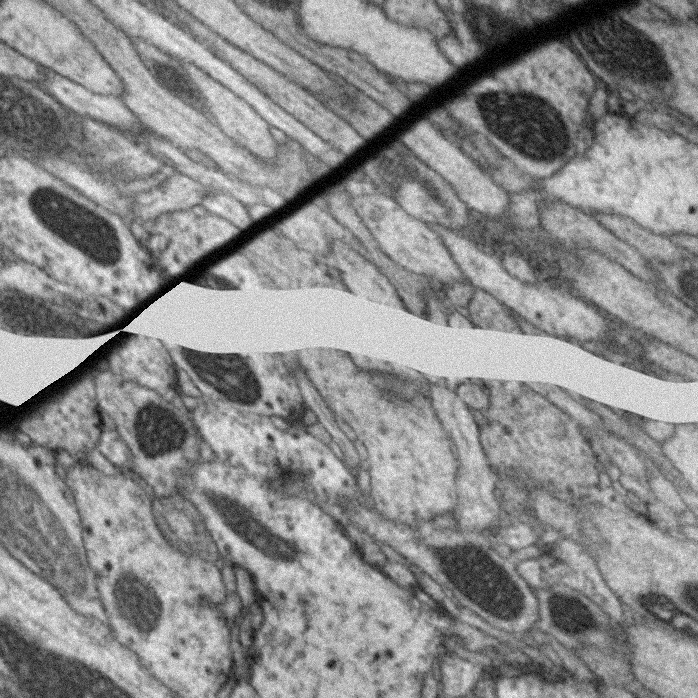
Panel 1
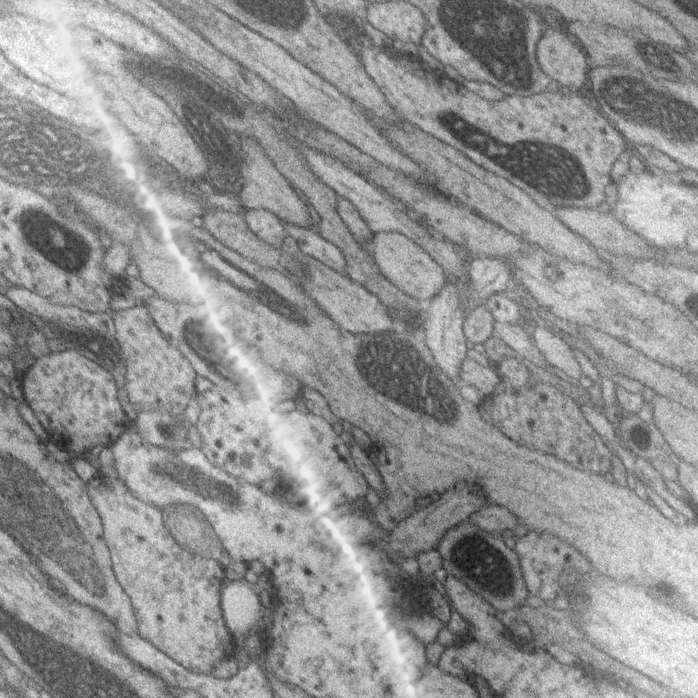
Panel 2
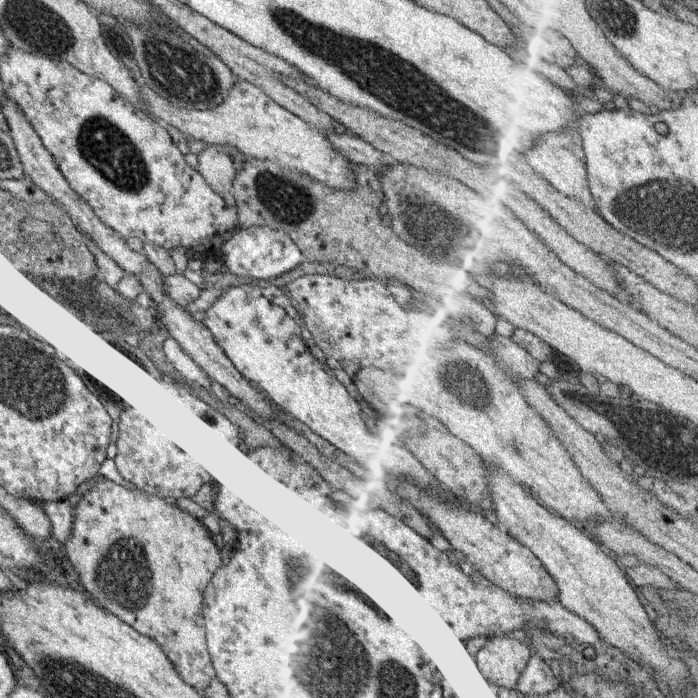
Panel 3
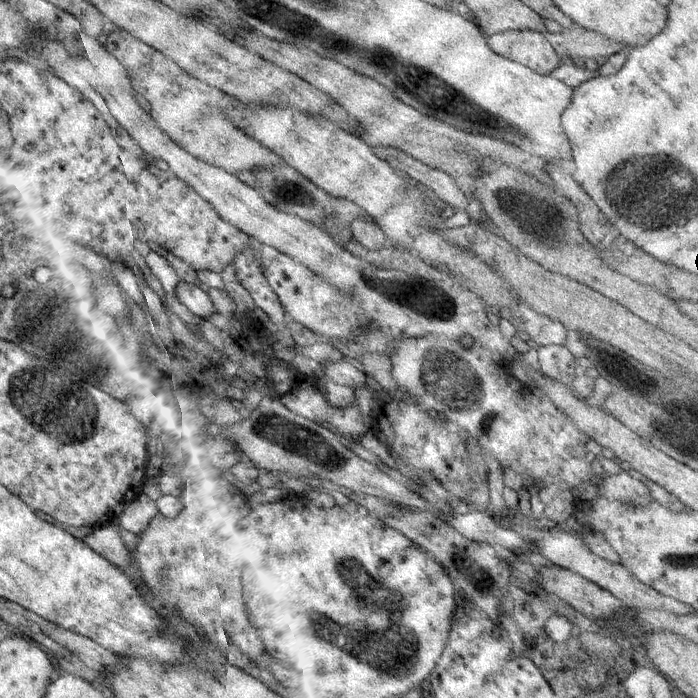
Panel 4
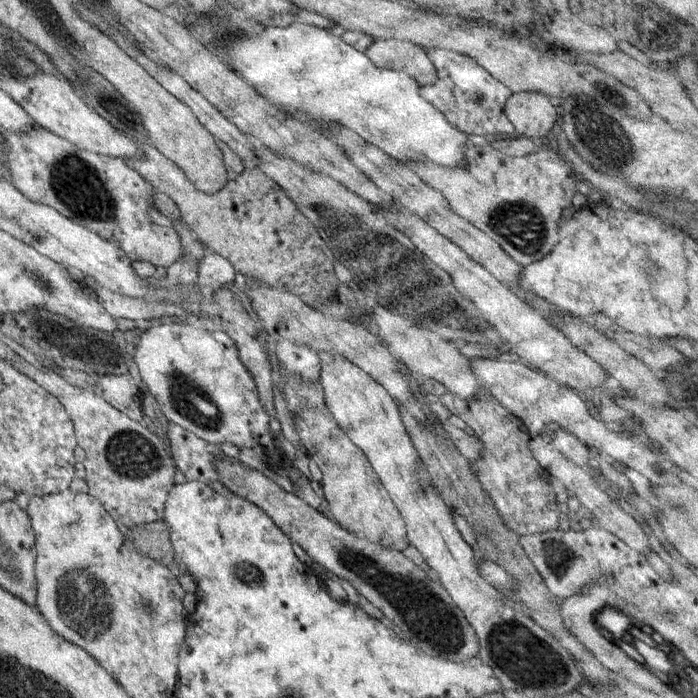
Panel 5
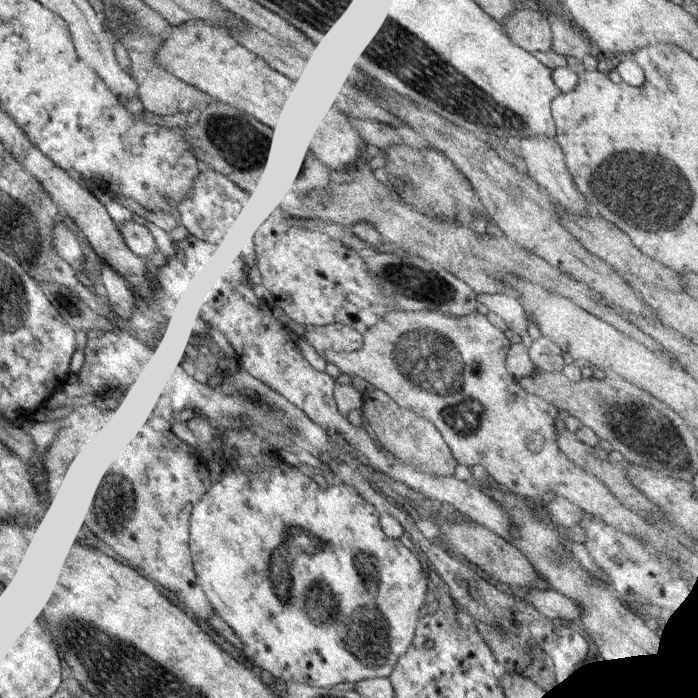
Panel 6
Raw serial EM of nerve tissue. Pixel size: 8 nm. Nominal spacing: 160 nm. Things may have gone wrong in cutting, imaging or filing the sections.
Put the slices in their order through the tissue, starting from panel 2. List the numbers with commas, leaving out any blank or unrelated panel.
2, 1, 5, 3, 6, 4

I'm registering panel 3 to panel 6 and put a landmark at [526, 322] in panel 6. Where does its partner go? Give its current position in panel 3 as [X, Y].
[555, 341]

